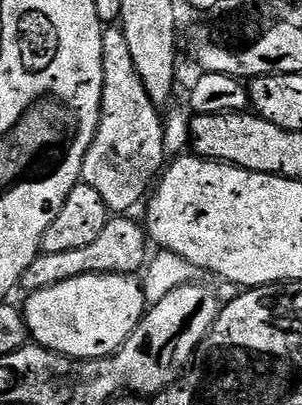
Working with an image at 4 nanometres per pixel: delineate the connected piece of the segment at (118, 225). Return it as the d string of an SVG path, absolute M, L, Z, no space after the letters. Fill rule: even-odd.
M114 216L104 228L104 232L100 232L100 236L94 243L86 245L85 248L75 248L73 252L39 253L38 258L32 260L32 264L28 264L20 286L23 291L33 292L85 274L134 276L147 265L146 246L148 247L148 235L139 223L137 226L130 216Z

